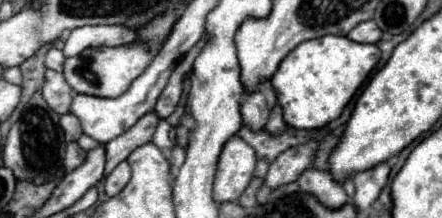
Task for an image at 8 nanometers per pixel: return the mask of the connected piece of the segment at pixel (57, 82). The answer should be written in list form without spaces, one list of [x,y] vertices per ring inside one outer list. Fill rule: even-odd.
[[[47,70],[45,72],[43,98],[45,98],[45,102],[49,104],[51,110],[55,110],[57,114],[67,114],[73,96],[75,96],[75,92],[65,82],[65,78],[63,78],[61,72],[55,72],[55,70]]]

